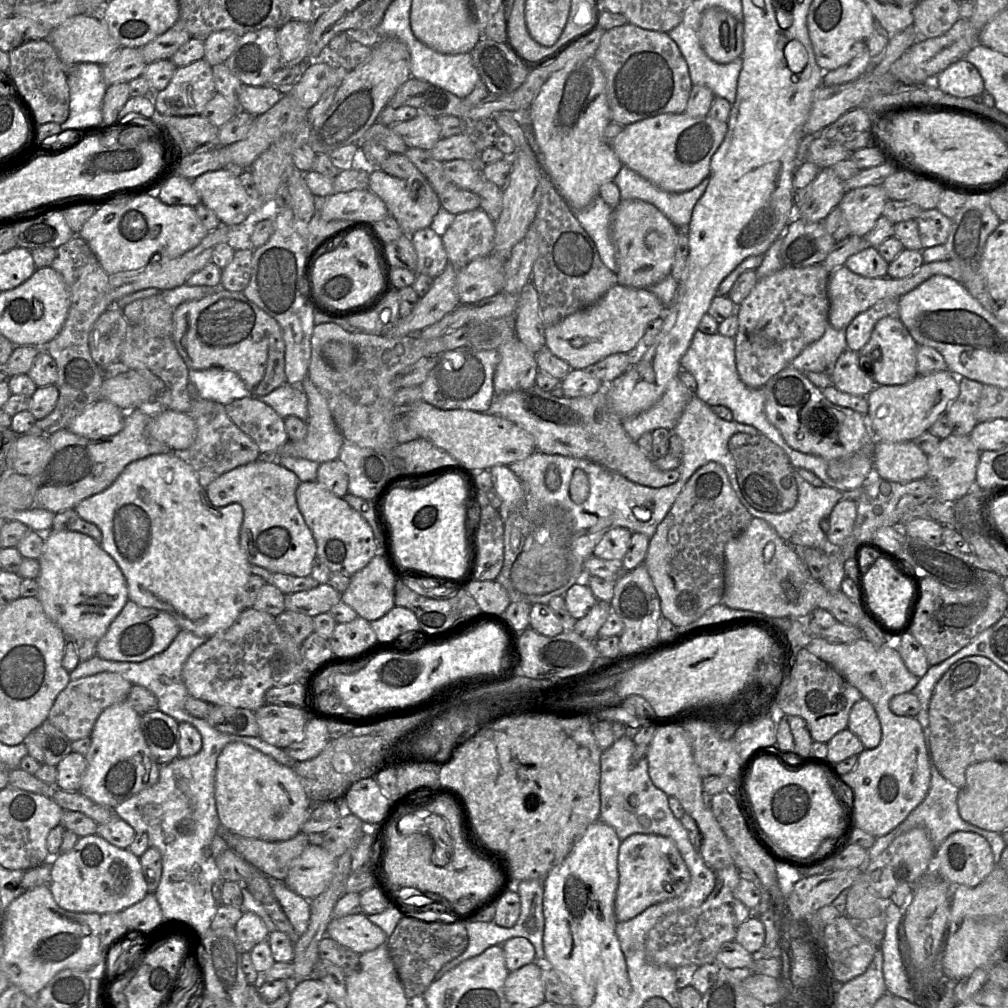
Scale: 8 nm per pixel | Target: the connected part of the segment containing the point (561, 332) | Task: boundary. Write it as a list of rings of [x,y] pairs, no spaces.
[[[616,284],[594,304],[545,327],[545,346],[572,370],[583,370],[609,355],[634,353],[640,347],[648,323],[661,318],[665,310],[666,307],[649,289]]]

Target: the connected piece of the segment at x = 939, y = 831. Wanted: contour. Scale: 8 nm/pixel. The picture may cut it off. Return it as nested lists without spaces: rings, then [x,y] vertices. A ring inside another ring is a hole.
[[[932,752],[931,755],[929,754],[929,763],[932,777],[930,789],[926,798],[914,810],[912,810],[906,819],[896,828],[883,836],[876,837],[873,846],[867,850],[868,860],[878,857],[898,836],[914,828],[921,827],[928,831],[935,849],[937,849],[950,835],[958,831],[973,832],[981,835],[989,842],[993,851],[994,864],[997,866],[1001,855],[1006,848],[1006,843],[1003,840],[1001,833],[981,829],[963,820],[958,810],[958,795],[961,790],[941,775],[933,761]]]

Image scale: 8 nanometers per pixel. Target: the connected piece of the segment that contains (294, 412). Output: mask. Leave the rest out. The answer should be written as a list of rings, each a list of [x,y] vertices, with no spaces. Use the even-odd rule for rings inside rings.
[[[284,383],[265,396],[255,396],[283,419],[288,416],[296,416],[301,420],[308,418],[307,397],[299,385]]]

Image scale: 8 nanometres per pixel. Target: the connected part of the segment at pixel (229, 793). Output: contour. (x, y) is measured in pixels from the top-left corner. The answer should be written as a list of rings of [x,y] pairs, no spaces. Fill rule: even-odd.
[[[241,742],[228,743],[217,760],[216,811],[223,829],[245,837],[285,841],[301,832],[313,802],[295,771]]]

